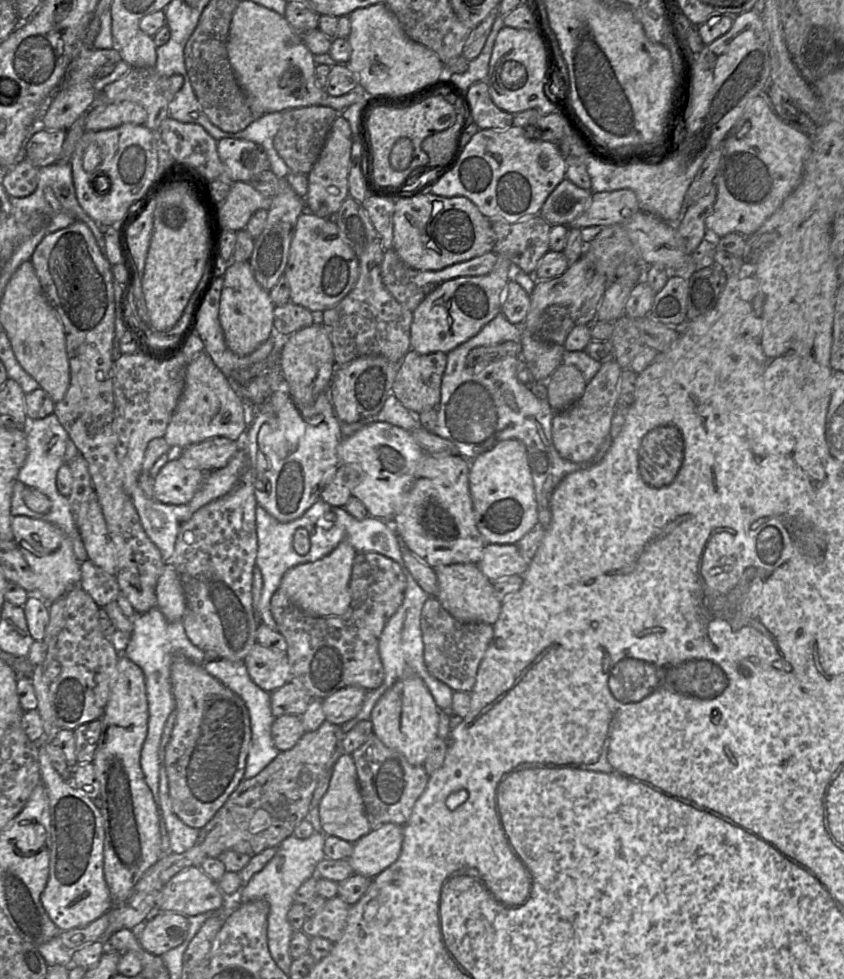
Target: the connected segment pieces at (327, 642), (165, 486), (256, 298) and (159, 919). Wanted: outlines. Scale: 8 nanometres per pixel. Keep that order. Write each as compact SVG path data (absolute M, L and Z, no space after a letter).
M374 552L357 553L352 563L349 582L351 602L348 610L339 616L312 616L302 611L280 588L272 595L270 610L277 630L287 643L291 679L301 684L313 699L323 700L337 690L356 686L370 691L384 680L384 668L379 655L379 639L389 618L402 604L407 586L406 577L395 561Z
M172 457L154 478L154 498L165 504L186 504L203 484L207 473L188 468L179 458Z
M249 261L231 262L223 270L223 288L220 298L219 321L227 347L238 356L255 351L273 334L275 308L269 292L256 281Z
M154 912L137 930L137 939L144 950L161 956L182 944L188 930L188 916L176 912Z

